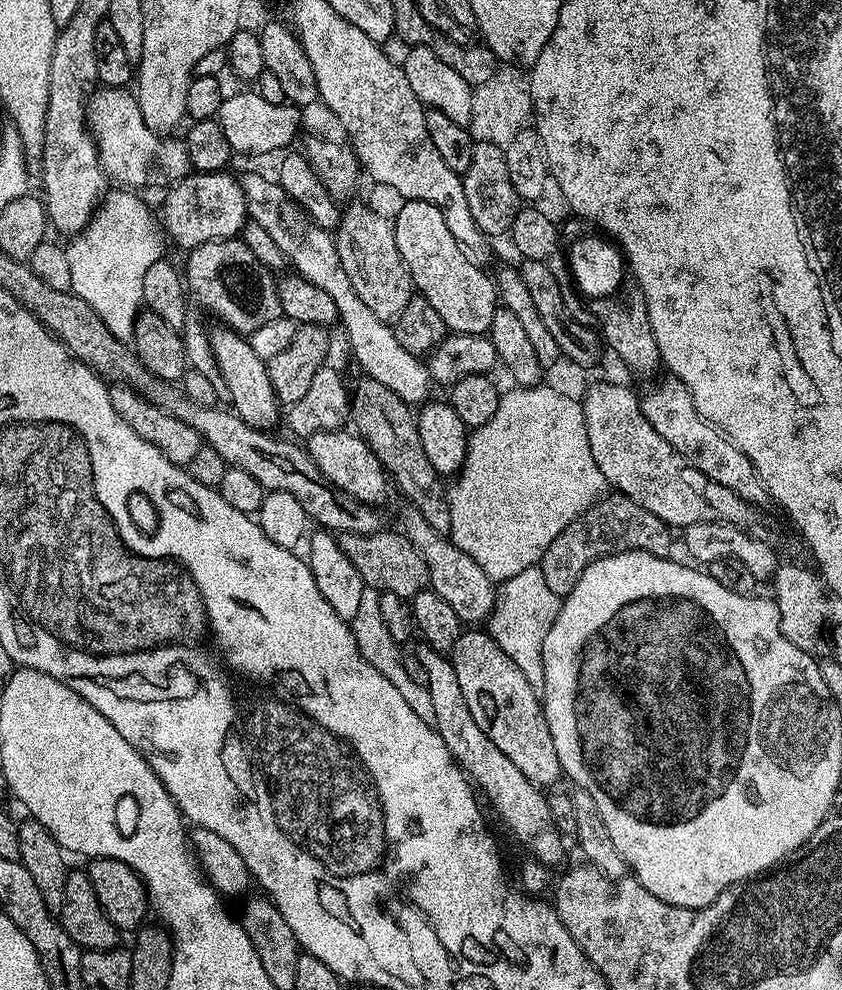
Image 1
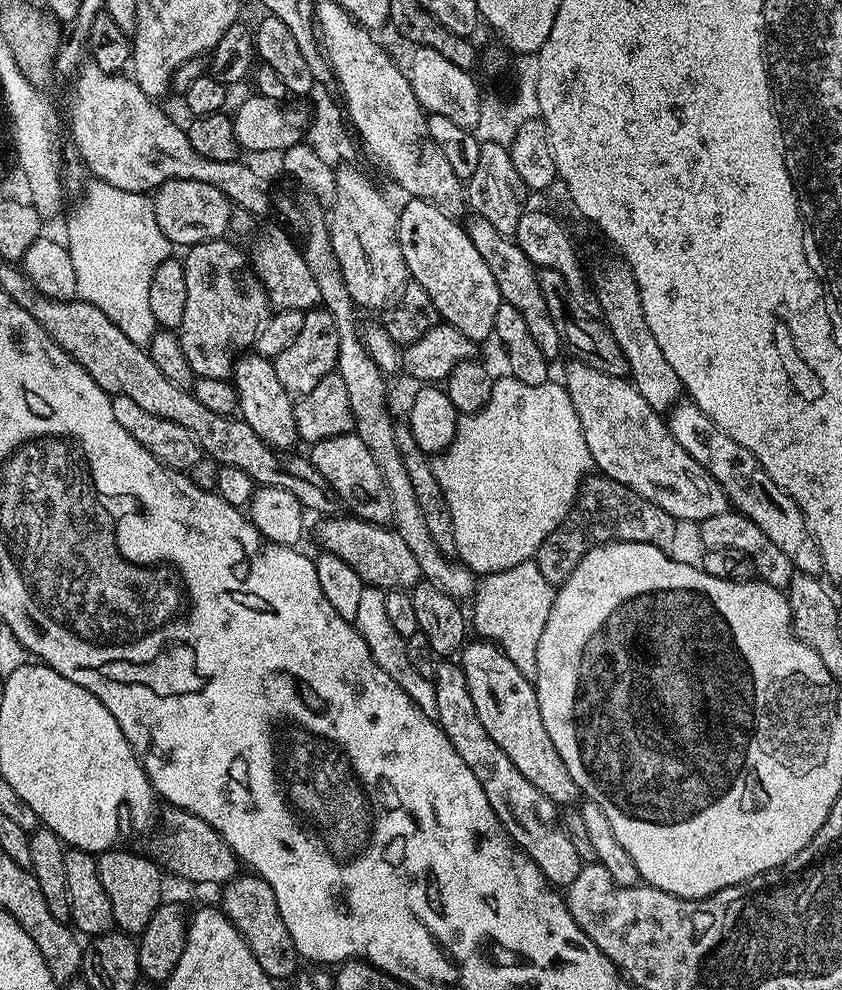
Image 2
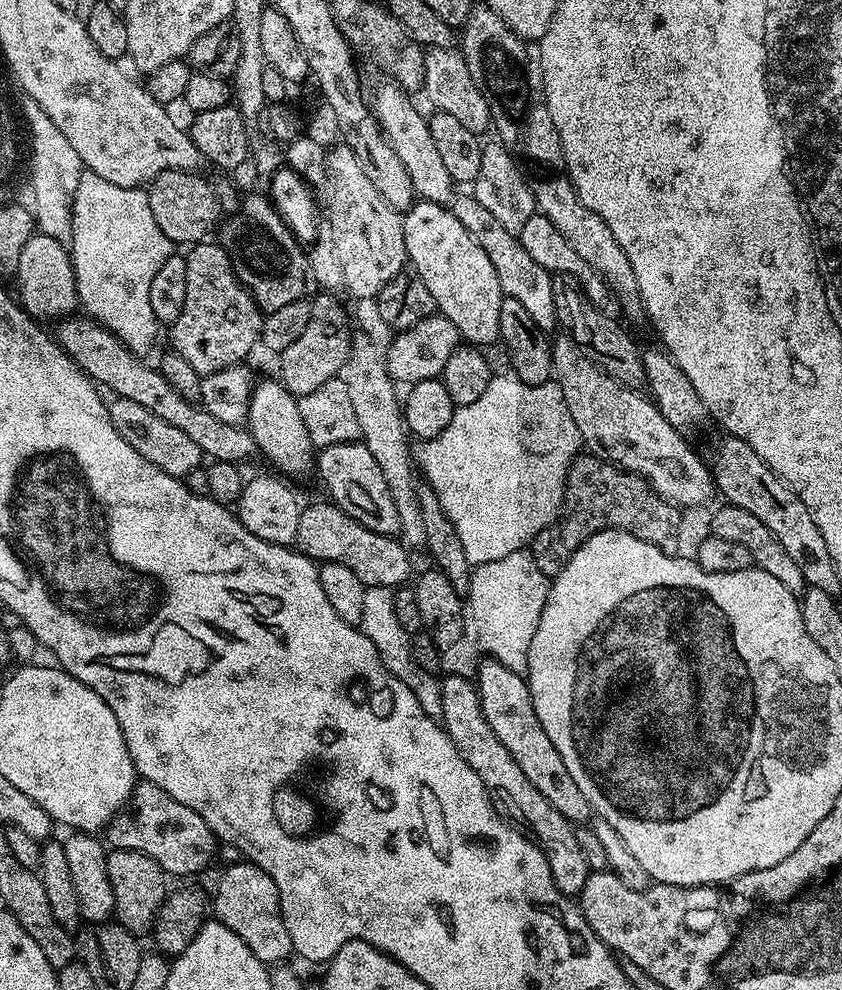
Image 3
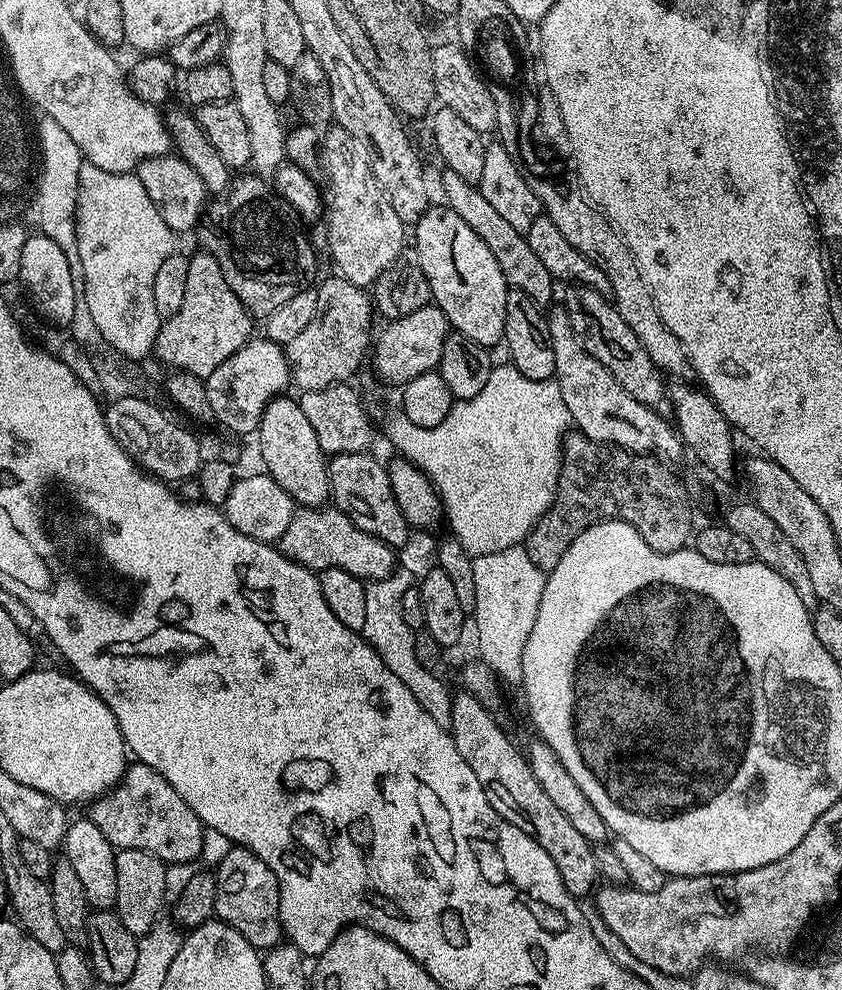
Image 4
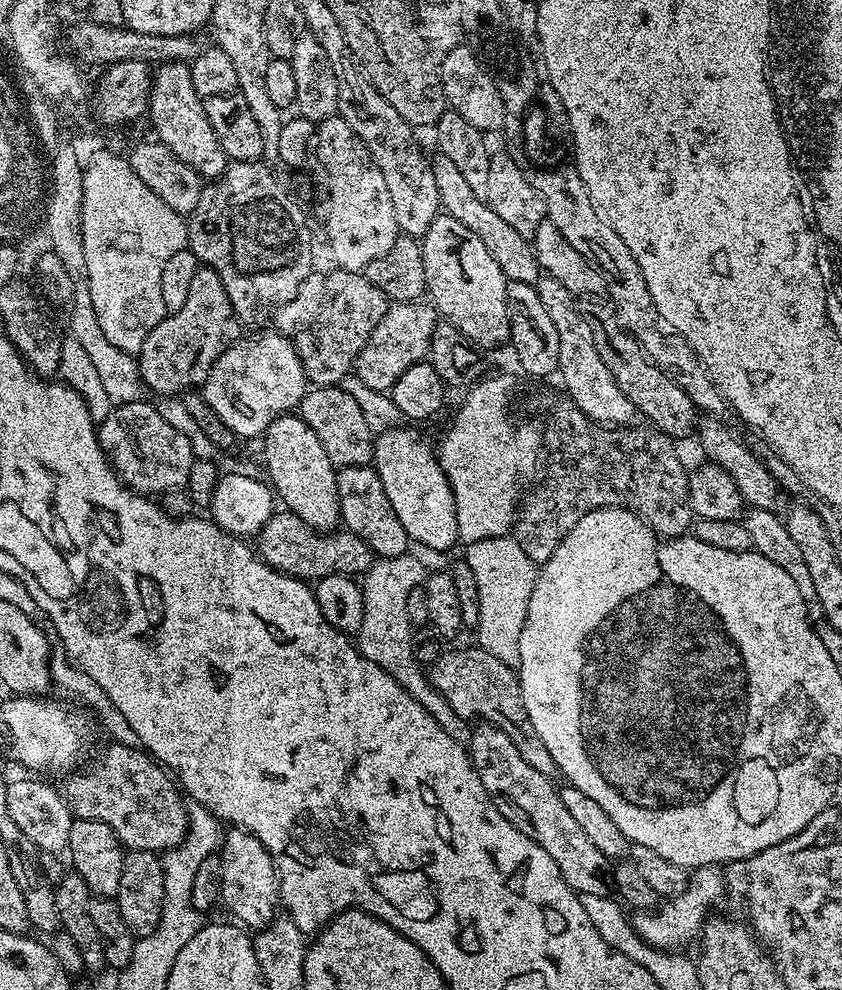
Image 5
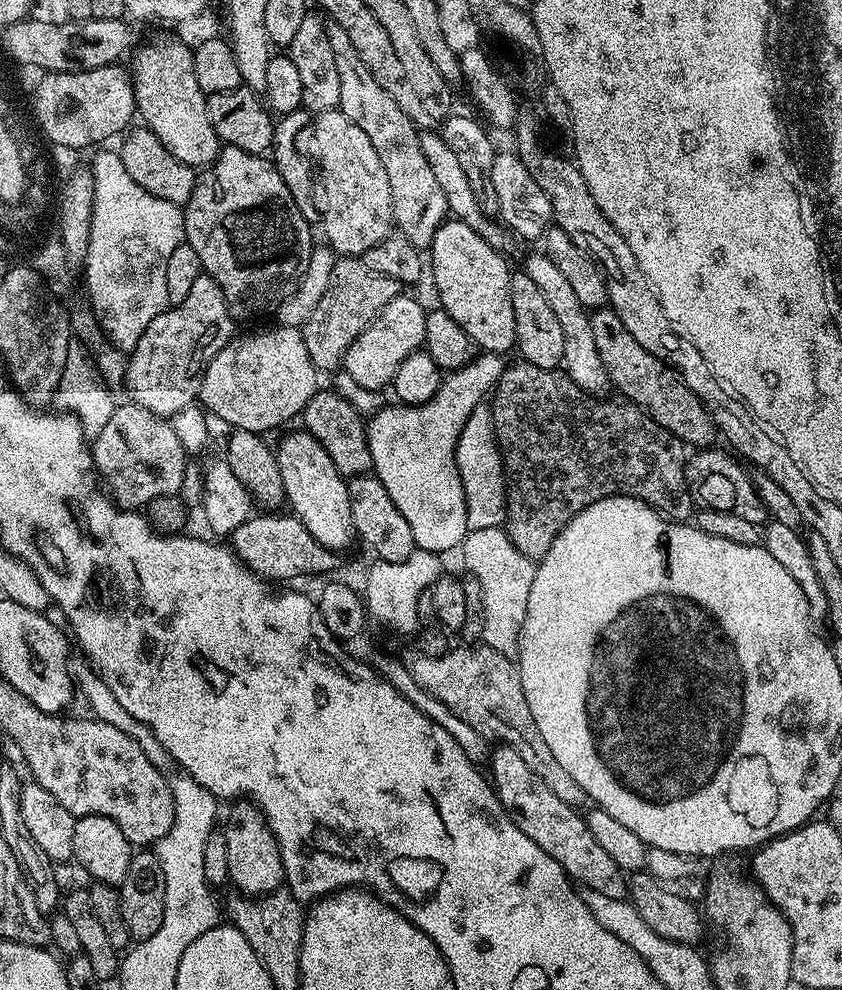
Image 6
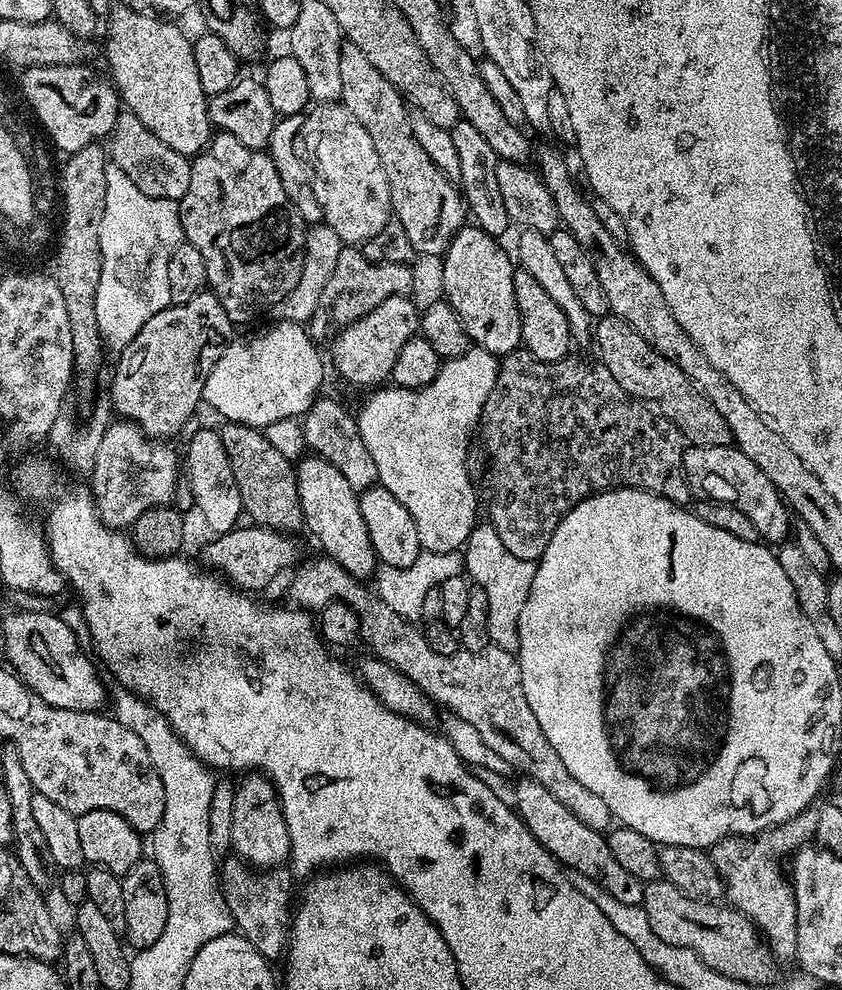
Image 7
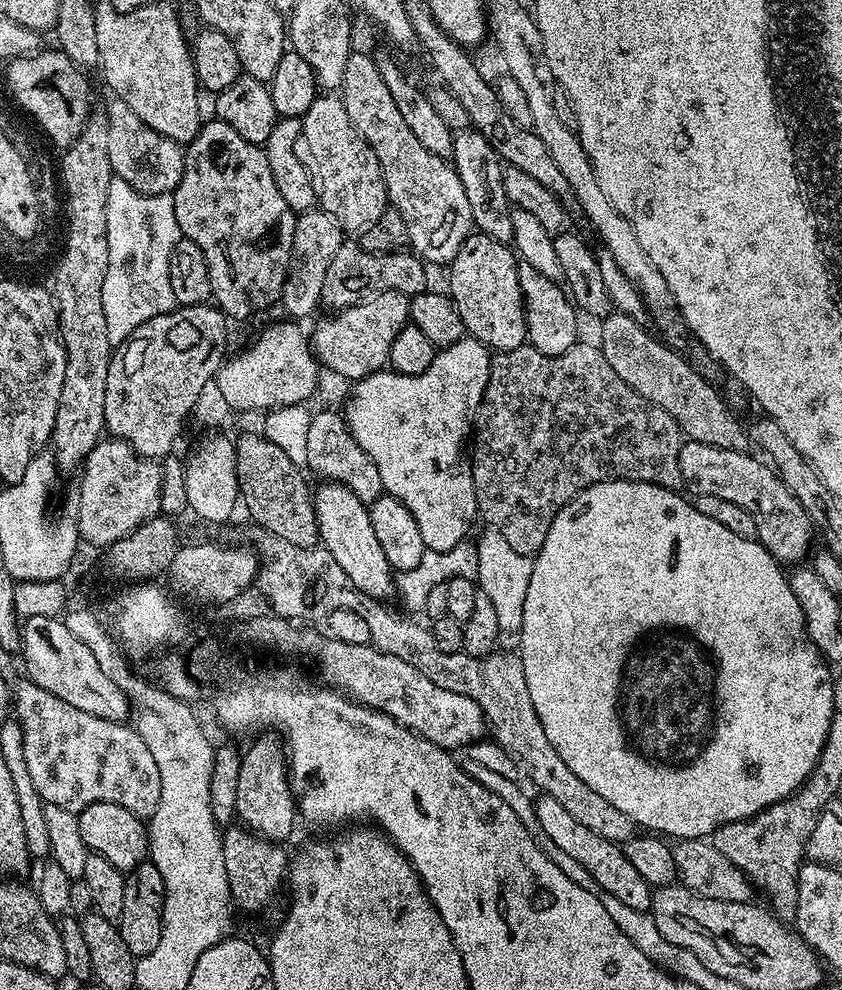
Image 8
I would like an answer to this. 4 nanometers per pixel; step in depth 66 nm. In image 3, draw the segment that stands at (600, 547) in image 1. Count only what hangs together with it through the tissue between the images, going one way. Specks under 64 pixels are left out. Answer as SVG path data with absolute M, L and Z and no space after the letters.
M581 454L568 467L564 487L564 507L548 528L533 538L530 551L538 570L550 578L556 577L566 562L595 532L603 528L616 528L629 532L642 542L661 548L666 553L677 551L676 539L680 536L681 509L668 500L663 500L642 476L611 464L609 460L591 454Z

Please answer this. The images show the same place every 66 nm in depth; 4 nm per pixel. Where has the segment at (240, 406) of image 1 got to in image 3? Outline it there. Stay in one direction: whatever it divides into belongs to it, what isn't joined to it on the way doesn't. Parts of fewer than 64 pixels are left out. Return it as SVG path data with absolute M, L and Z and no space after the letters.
M279 379L255 381L249 399L246 427L256 443L259 455L264 455L277 468L275 471L281 477L304 476L308 471L313 471L314 449L310 442L310 434L306 434L302 414L298 414L298 399Z

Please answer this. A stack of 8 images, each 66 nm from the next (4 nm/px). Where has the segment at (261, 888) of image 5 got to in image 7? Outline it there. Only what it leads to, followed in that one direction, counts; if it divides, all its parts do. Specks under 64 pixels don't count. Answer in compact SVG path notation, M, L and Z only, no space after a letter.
M248 774L244 778L244 781L239 781L234 794L234 823L230 834L232 852L256 870L283 865L289 859L292 847L280 800L276 797L276 787L264 774Z

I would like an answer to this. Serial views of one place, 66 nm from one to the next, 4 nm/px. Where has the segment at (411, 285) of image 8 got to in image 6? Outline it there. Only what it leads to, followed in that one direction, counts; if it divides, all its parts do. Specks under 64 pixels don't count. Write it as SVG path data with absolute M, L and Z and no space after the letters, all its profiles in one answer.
M358 258L337 259L334 270L330 270L330 286L322 294L322 302L310 314L302 331L310 360L320 374L332 374L343 365L346 350L380 317L380 311L395 298L401 295L402 285L393 276L374 274Z

